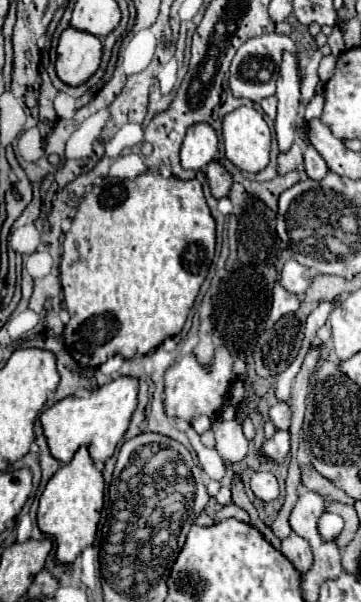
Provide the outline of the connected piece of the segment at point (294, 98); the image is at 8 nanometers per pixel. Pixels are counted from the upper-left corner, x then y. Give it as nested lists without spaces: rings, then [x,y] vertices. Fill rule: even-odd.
[[[283,52],[279,76],[277,76],[277,118],[275,118],[275,134],[279,150],[285,152],[295,142],[295,122],[299,114],[299,100],[301,100],[301,68],[299,56],[291,52]]]

